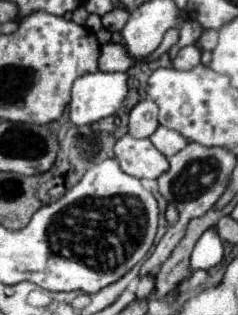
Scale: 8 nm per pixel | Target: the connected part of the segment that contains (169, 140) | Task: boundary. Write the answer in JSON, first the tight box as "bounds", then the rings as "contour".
{"bounds":[150,126,188,158],"contour":[[[158,126],[156,132],[150,136],[150,140],[152,140],[152,144],[154,144],[166,158],[174,156],[176,152],[180,152],[180,150],[188,144],[188,140],[186,140],[182,134],[178,134],[176,130],[164,128],[164,126]]]}

